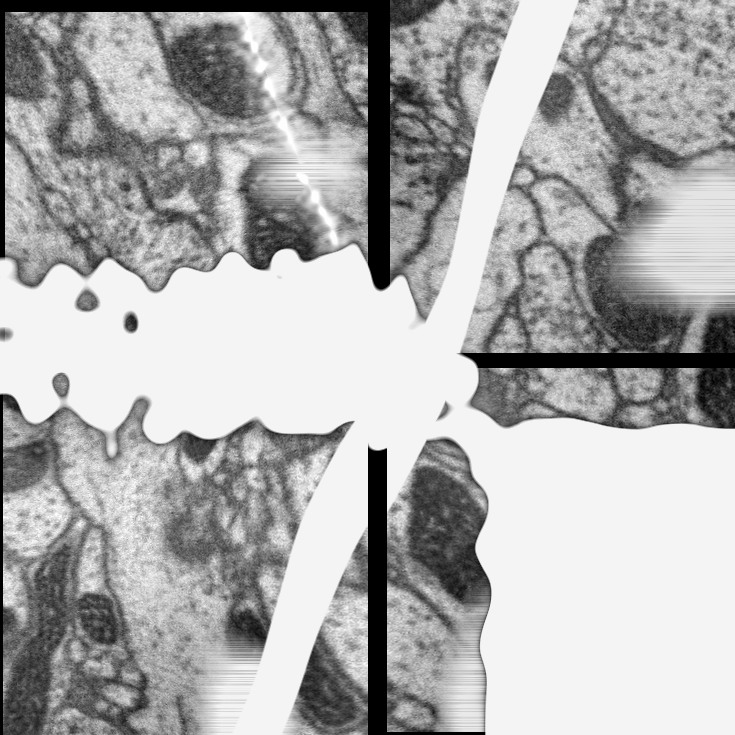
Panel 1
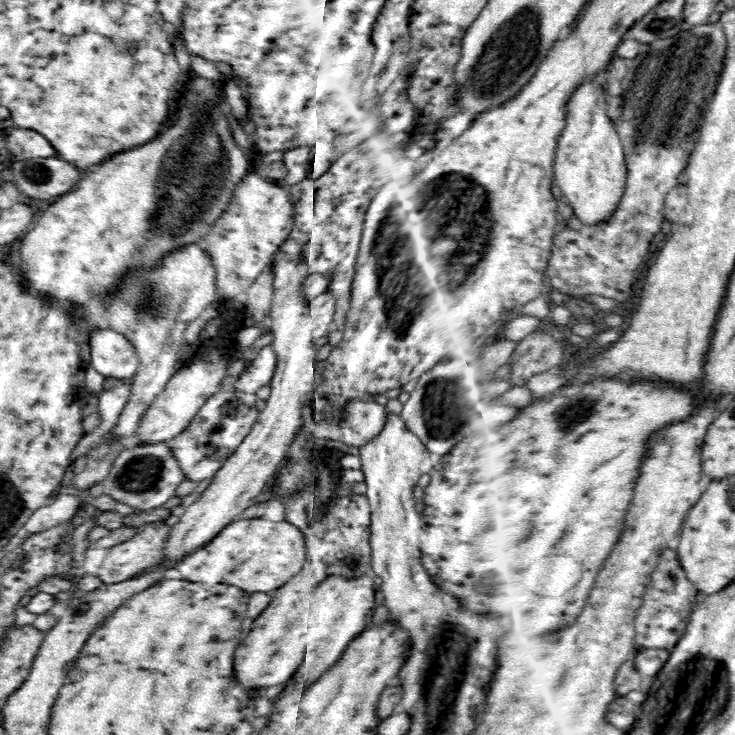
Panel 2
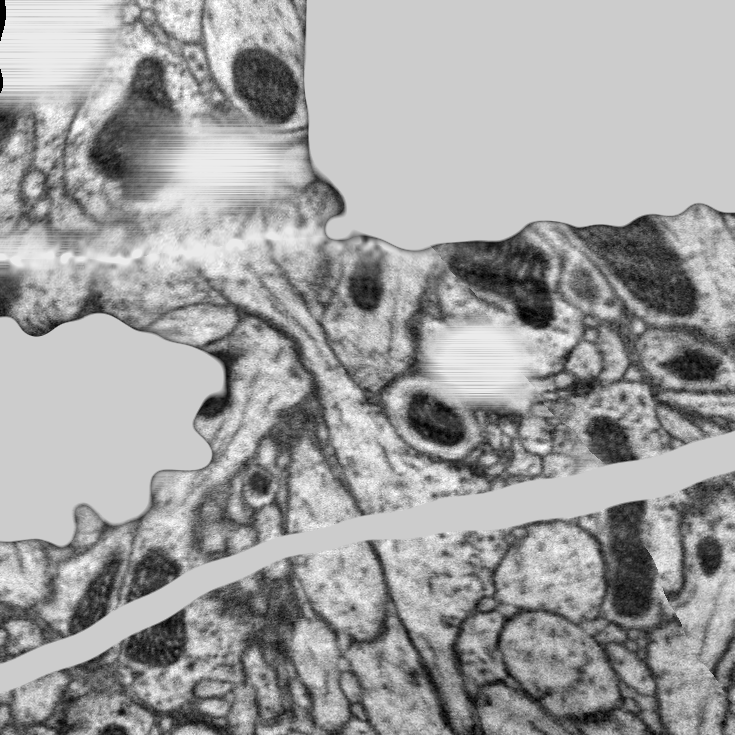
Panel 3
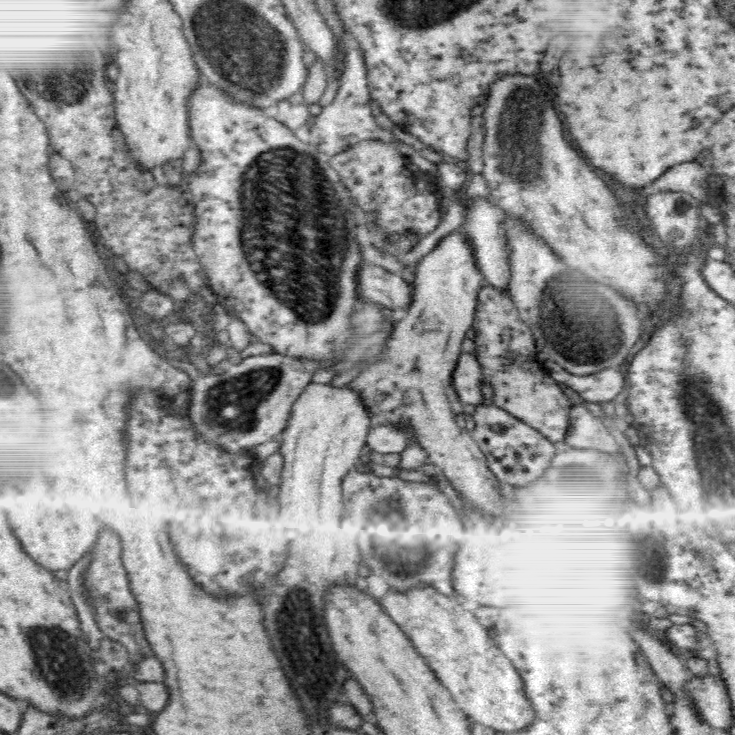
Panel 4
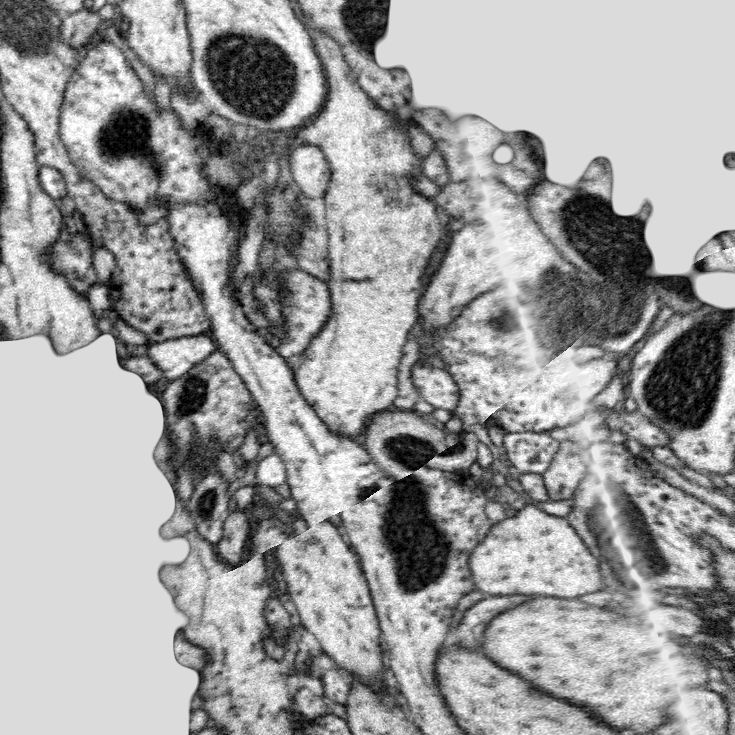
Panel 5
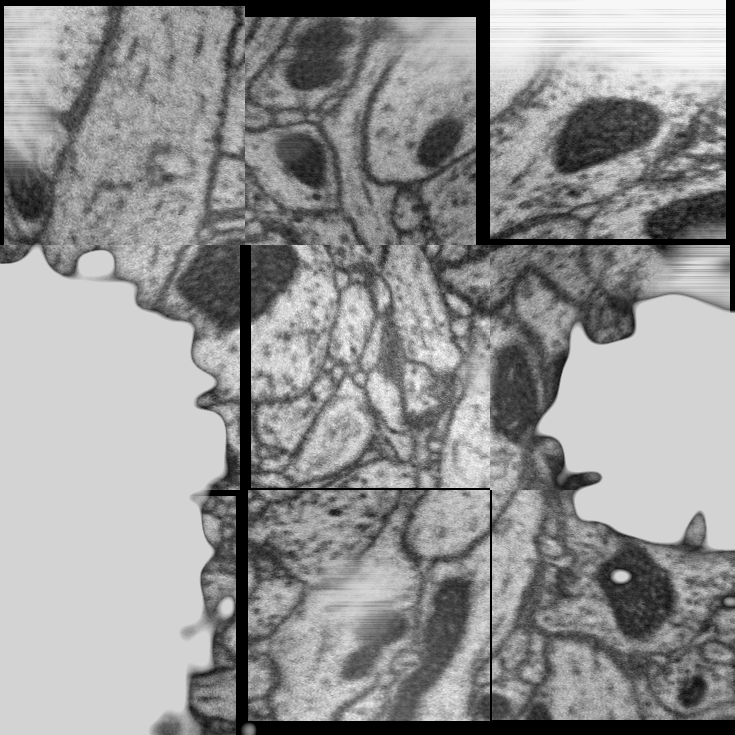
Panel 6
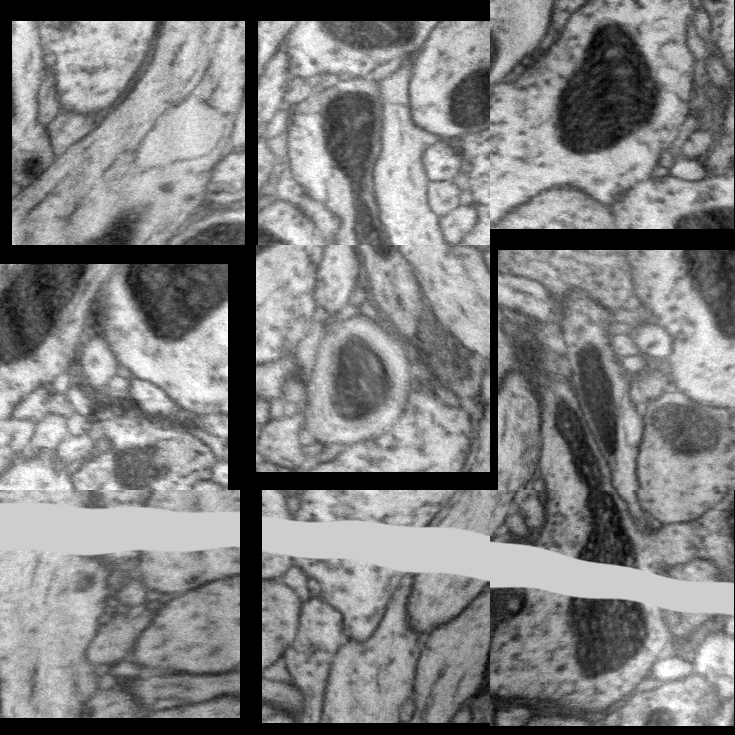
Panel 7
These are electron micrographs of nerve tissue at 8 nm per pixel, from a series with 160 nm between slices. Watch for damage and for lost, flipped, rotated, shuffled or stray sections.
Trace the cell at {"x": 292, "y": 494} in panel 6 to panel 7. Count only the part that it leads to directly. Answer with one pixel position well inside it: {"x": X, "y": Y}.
{"x": 279, "y": 444}

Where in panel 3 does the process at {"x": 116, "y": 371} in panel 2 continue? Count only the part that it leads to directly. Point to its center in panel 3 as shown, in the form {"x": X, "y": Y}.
{"x": 584, "y": 363}

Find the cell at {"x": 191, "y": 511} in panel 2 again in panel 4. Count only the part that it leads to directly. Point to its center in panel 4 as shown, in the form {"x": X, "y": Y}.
{"x": 409, "y": 383}

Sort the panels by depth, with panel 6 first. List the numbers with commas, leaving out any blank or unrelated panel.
6, 7, 3, 5, 1, 4, 2

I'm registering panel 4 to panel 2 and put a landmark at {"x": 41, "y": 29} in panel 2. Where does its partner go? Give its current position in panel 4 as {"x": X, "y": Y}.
{"x": 669, "y": 61}

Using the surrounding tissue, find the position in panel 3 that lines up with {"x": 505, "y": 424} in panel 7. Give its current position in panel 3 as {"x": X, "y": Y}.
{"x": 293, "y": 418}

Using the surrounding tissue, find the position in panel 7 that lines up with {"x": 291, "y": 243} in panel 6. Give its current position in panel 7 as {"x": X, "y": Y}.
{"x": 303, "y": 209}

